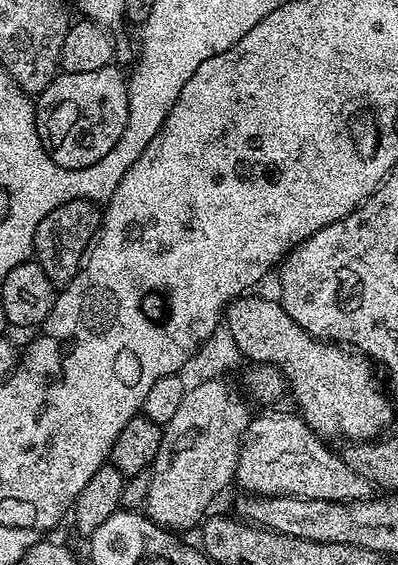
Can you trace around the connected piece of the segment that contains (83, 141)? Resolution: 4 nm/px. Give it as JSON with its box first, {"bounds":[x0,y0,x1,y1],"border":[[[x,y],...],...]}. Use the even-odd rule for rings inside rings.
{"bounds":[35,66,129,168],"border":[[[117,66],[91,70],[90,72],[61,72],[44,88],[35,100],[37,113],[37,129],[39,138],[45,147],[45,153],[59,166],[75,168],[94,164],[123,134],[123,126],[127,126],[127,102],[129,86],[126,73],[120,72]]]}

